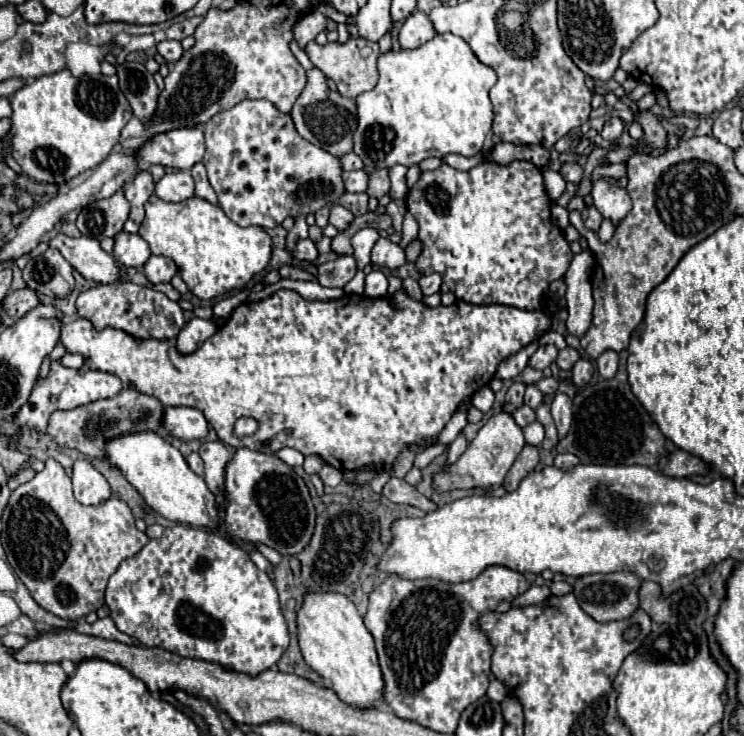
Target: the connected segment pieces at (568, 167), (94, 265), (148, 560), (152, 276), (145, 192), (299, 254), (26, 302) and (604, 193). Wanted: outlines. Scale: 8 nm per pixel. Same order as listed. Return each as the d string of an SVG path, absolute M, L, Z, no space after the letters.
M562 163L560 171L558 171L568 183L580 183L582 179L582 167L578 163Z
M58 233L50 239L50 247L56 247L64 259L86 279L96 283L118 283L120 273L114 259L90 237L68 237Z
M176 523L172 527L168 527L164 531L164 535L160 539L152 539L140 553L136 553L130 559L124 559L122 565L116 569L116 573L110 577L108 587L106 587L106 605L110 607L110 617L114 619L116 627L138 639L144 647L156 647L156 649L166 649L172 651L180 657L196 657L202 661L210 661L210 663L220 663L224 669L230 671L244 671L244 675L258 675L260 671L266 671L268 667L274 667L278 663L278 659L282 657L282 653L288 649L288 627L278 603L278 593L272 585L272 579L268 577L266 571L260 571L248 557L248 553L244 549L240 549L238 545L234 545L232 541L228 541L222 535L214 535L206 529L200 527L188 527L184 523Z
M152 255L148 259L148 263L144 265L144 273L146 273L150 283L168 283L178 273L178 267L168 257L156 257L156 255Z
M140 171L132 183L122 187L126 199L130 201L130 219L140 225L144 221L144 203L154 193L154 181L148 171Z
M300 239L300 243L296 243L296 247L292 249L292 257L298 261L314 261L318 257L314 241L312 239Z
M24 287L24 289L20 289L20 291L12 291L12 293L2 301L2 305L4 305L4 311L8 313L8 317L12 317L12 319L22 319L28 311L32 311L34 307L38 307L40 301L38 301L38 295L36 295L32 289Z
M596 179L592 183L592 199L594 207L602 213L602 217L610 219L612 223L618 223L626 217L626 213L632 209L632 199L624 187L618 187L606 179Z

